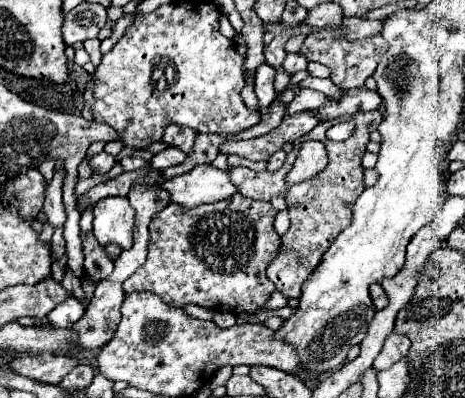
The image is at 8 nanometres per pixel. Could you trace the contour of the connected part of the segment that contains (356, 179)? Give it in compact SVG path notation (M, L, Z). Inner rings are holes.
M372 111L372 113L362 113L362 115L354 115L354 117L340 117L338 121L326 121L322 125L316 125L316 129L312 129L310 133L306 133L306 137L300 137L294 143L292 153L288 155L286 163L282 169L276 171L276 175L286 175L292 169L292 159L298 157L300 145L302 141L322 141L326 145L328 151L328 167L324 171L318 173L318 177L308 179L304 183L294 185L294 189L290 189L286 193L286 201L288 201L288 213L290 213L290 229L288 233L282 237L282 249L280 255L270 263L268 267L268 279L276 285L278 291L282 291L286 297L300 297L300 285L310 277L310 273L316 269L316 265L320 263L324 251L330 247L330 243L338 237L338 233L342 229L346 229L350 225L350 217L352 217L352 205L358 199L358 195L364 191L364 167L362 167L362 155L366 153L366 143L370 141L370 131L376 131L376 127L382 121L382 113L380 111ZM342 121L354 121L356 129L350 135L350 139L342 141L342 143L332 143L326 139L326 129L342 123Z

